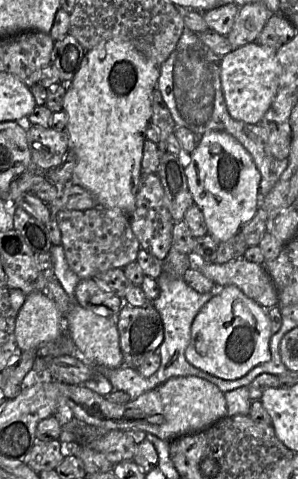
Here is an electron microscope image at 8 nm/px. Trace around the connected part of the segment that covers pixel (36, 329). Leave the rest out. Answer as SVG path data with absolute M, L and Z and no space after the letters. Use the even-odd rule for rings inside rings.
M42 291L26 296L16 317L18 349L36 350L41 344L53 341L63 333L63 316L55 302Z

